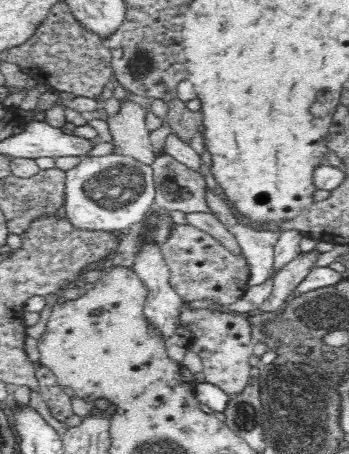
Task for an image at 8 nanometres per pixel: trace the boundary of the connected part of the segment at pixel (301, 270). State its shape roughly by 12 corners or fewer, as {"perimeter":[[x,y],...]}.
{"perimeter":[[300,252],[274,276],[260,311],[278,312],[312,272],[321,252]]}

